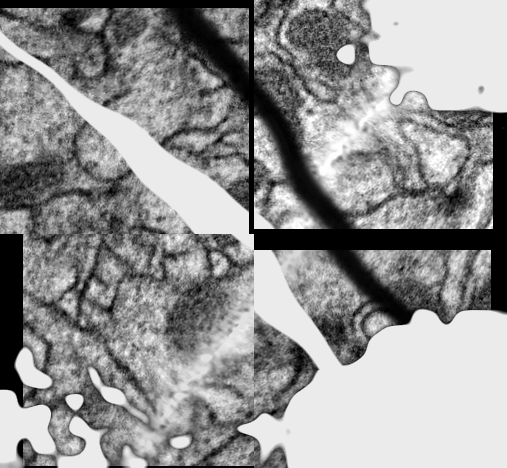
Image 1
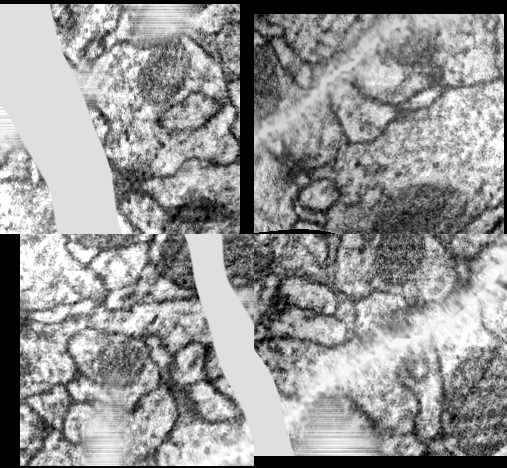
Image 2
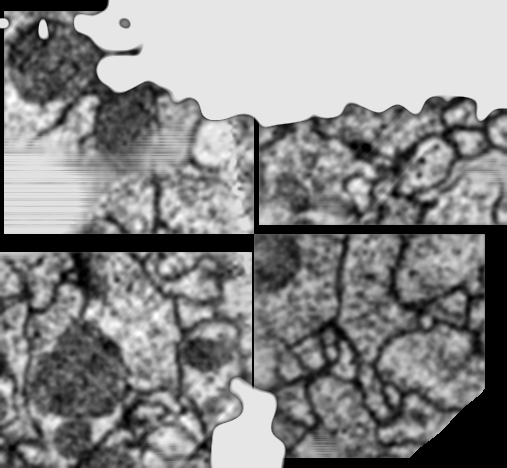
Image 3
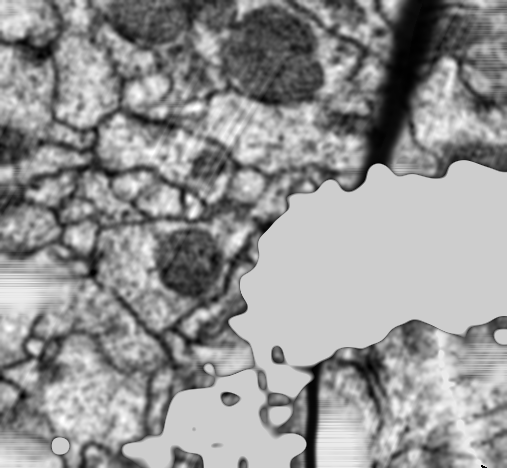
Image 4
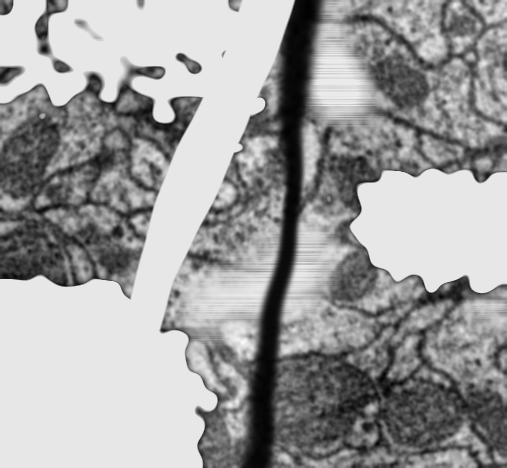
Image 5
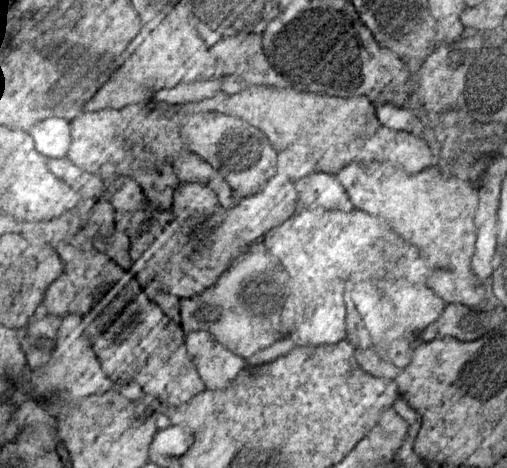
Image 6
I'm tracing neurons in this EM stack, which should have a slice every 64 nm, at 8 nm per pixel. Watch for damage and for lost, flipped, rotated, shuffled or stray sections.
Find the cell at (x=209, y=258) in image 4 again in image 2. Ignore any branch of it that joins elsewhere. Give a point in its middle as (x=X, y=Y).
(x=314, y=25)

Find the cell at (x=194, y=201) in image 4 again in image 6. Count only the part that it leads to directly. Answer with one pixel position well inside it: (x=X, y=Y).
(x=225, y=194)

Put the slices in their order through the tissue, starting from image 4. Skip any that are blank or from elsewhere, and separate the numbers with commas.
4, 3, 1, 5, 6, 2

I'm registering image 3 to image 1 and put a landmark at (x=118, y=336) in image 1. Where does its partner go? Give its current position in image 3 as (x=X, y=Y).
(x=326, y=307)

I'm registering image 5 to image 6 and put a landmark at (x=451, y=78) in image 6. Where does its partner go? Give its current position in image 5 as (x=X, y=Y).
(x=238, y=429)

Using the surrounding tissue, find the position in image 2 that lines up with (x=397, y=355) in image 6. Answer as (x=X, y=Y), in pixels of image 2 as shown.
(x=85, y=61)

